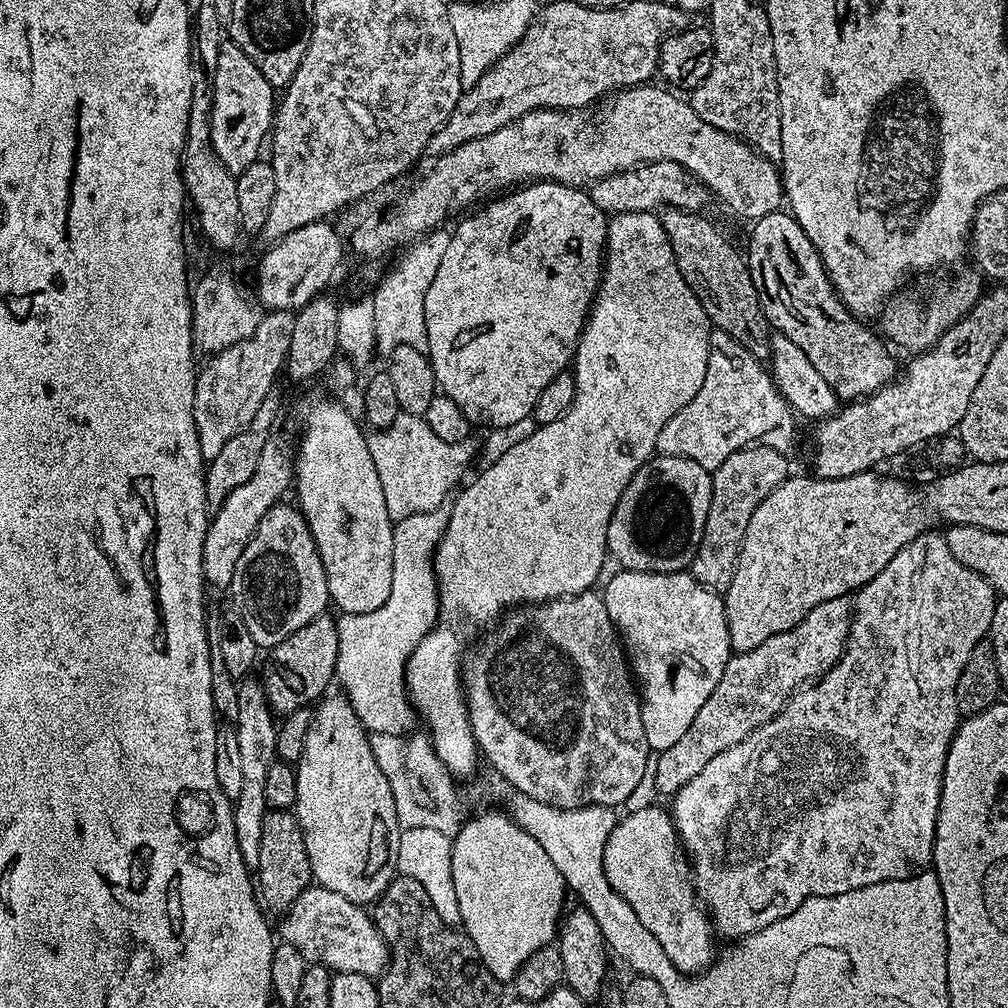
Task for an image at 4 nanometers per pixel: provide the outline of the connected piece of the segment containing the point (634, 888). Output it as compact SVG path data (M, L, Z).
M636 808L629 816L621 815L606 842L604 869L610 886L614 886L614 890L618 890L622 898L626 898L626 902L630 902L630 910L634 910L642 926L646 926L646 930L650 930L650 934L658 938L658 942L667 952L669 963L679 972L685 974L703 972L712 963L714 959L712 921L707 915L702 914L702 905L696 899L687 855L682 851L680 836L676 833L676 827L672 825L671 815L665 809L663 812L660 808Z

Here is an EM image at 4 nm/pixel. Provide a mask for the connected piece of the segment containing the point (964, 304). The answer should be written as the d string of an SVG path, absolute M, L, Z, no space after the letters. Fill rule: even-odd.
M975 271L972 272L964 272L961 276L954 277L952 284L938 285L929 294L928 301L925 304L919 304L916 300L896 299L885 303L882 309L885 332L883 332L883 335L893 345L896 343L900 348L909 348L909 353L912 354L924 352L926 349L931 348L951 324L957 324L974 307L978 302L978 298L982 295L982 287L980 288L981 277Z

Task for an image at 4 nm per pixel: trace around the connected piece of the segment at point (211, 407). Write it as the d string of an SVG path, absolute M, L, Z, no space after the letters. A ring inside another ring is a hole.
M269 311L261 315L258 330L254 330L250 338L217 352L207 361L208 368L199 369L194 390L194 422L205 461L217 457L218 450L222 450L234 434L254 422L258 408L266 402L266 394L277 387L276 375L284 372L295 321L292 312Z

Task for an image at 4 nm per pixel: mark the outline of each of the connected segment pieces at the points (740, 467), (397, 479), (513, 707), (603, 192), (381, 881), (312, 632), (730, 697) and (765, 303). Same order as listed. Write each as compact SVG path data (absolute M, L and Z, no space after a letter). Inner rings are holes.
M754 444L739 448L722 466L712 472L712 493L710 494L710 514L706 514L706 526L692 559L690 575L704 588L723 594L734 582L734 570L742 542L746 538L746 526L754 510L777 486L788 479L789 457L765 444Z
M401 412L389 427L371 431L368 449L381 481L387 513L392 520L397 522L443 507L446 494L465 479L464 471L476 456L476 439L475 435L470 435L462 438L462 442L443 442L426 425L423 417L405 412Z
M589 590L579 592L576 596L560 596L557 600L545 600L535 606L516 606L495 625L495 628L497 638L504 643L504 649L500 652L495 638L488 636L480 645L477 643L471 649L462 668L464 695L468 702L468 721L472 726L472 733L476 736L476 744L483 759L485 756L496 767L496 772L500 775L499 779L503 783L511 784L515 791L526 794L538 802L546 802L550 806L585 808L591 804L601 804L612 808L623 800L630 799L635 794L636 787L643 782L644 775L647 772L649 775L650 749L646 742L646 730L642 726L640 713L642 696L634 683L628 657L616 628L612 625L603 595L599 591Z
M654 160L632 168L625 168L623 171L615 172L613 176L595 181L591 185L590 195L594 206L601 208L605 214L652 212L665 206L699 213L703 209L706 192L700 181L678 162Z
M325 695L315 705L302 754L294 765L298 778L294 815L306 842L306 854L310 854L313 881L319 887L334 890L334 894L342 894L342 898L350 902L368 906L379 900L386 886L390 886L398 874L396 859L402 829L394 810L394 794L390 794L390 782L386 782L386 774L382 774L372 753L370 732L360 721L346 695L332 695Z
M335 615L316 616L306 622L302 630L290 634L290 638L275 644L267 653L268 665L264 668L262 683L273 713L287 714L299 708L307 708L329 691L328 683L333 683L338 662L339 638L336 621Z
M848 596L830 598L830 602L814 606L814 610L810 610L810 614L806 614L806 618L798 622L798 626L782 630L782 634L774 634L774 638L766 638L766 642L762 642L762 646L754 650L737 652L729 656L726 670L722 670L722 678L718 686L714 686L714 694L706 698L706 703L703 704L702 710L698 710L694 722L690 722L686 734L682 734L682 738L678 738L674 746L655 757L654 776L656 772L657 790L674 794L682 785L690 782L690 778L694 778L694 774L698 774L698 770L702 770L702 766L710 762L710 758L718 758L722 750L742 742L746 734L775 718L783 710L784 703L792 697L793 692L829 672L839 662L844 646L848 643L848 627L852 625L852 606L853 601Z
M771 212L758 218L751 228L747 268L769 325L810 358L810 366L826 378L836 397L844 402L858 400L896 379L898 368L888 353L889 345L840 301L818 250L792 213Z

